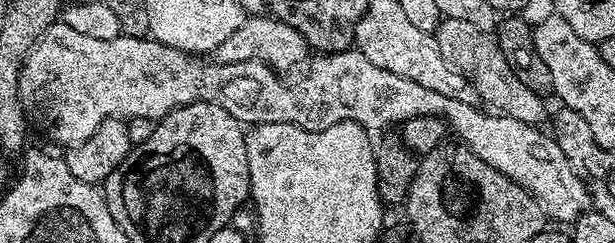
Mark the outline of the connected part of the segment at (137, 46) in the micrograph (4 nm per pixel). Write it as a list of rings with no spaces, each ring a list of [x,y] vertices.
[[[55,21],[36,40],[28,53],[22,71],[18,74],[18,88],[27,116],[33,122],[35,119],[56,142],[63,143],[63,148],[66,149],[88,141],[88,137],[92,137],[92,133],[96,133],[96,129],[106,119],[129,121],[144,117],[157,121],[163,119],[169,111],[189,103],[220,105],[228,109],[228,113],[232,113],[232,117],[236,117],[243,125],[291,123],[306,131],[323,131],[337,123],[352,121],[371,133],[378,133],[383,129],[393,128],[390,127],[393,123],[405,125],[417,115],[440,115],[445,119],[447,128],[453,134],[455,131],[459,135],[457,138],[461,146],[476,153],[476,157],[480,157],[484,165],[492,165],[492,169],[516,181],[516,185],[523,187],[538,200],[542,210],[553,222],[555,219],[558,223],[572,225],[582,214],[591,210],[592,199],[590,203],[590,191],[582,180],[583,176],[571,165],[568,157],[564,157],[564,149],[560,149],[553,134],[546,132],[545,135],[541,126],[525,124],[524,121],[514,120],[508,115],[491,113],[481,106],[456,101],[444,93],[436,93],[436,89],[424,89],[424,85],[416,85],[416,81],[408,81],[408,77],[400,77],[388,69],[380,69],[380,65],[372,65],[372,61],[368,61],[368,57],[364,57],[364,53],[357,49],[315,54],[305,64],[304,70],[306,72],[295,83],[285,83],[282,80],[285,78],[273,67],[266,63],[257,63],[255,59],[220,63],[210,57],[199,57],[197,54],[169,47],[153,37],[137,39],[131,35],[120,34],[114,40],[101,40],[78,33],[65,23]]]

